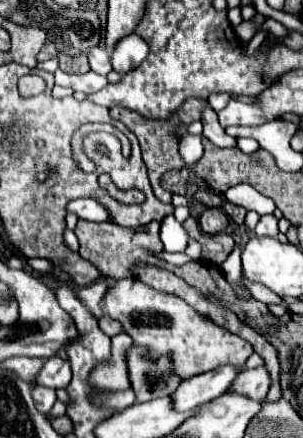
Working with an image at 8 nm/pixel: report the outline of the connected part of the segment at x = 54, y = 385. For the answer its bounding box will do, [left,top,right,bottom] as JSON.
[35,357,71,389]

